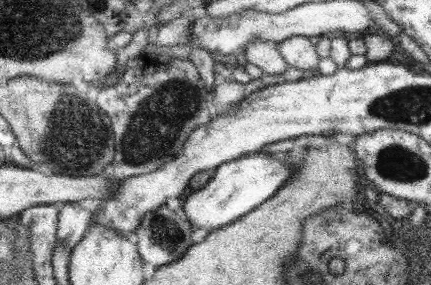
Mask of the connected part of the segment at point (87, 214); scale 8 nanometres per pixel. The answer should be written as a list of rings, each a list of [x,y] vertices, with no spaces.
[[[70,202],[59,210],[56,238],[62,240],[68,252],[88,234],[94,216],[93,212],[83,209],[76,202]]]

